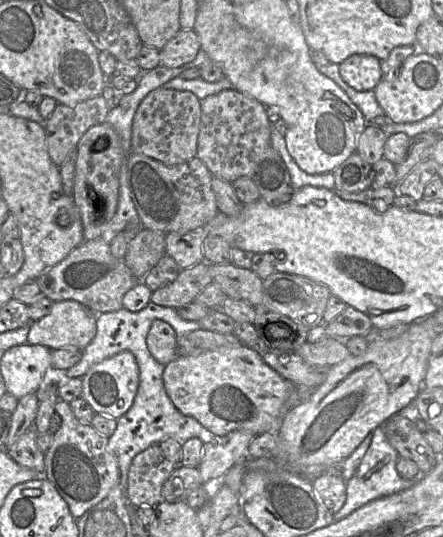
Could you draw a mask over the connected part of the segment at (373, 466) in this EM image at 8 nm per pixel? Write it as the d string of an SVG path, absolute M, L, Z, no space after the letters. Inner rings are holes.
M383 423L380 424L373 431L372 443L362 461L360 460L353 476L345 481L346 501L343 507L337 513L333 514L334 521L345 518L372 500L411 488L417 482L417 478L404 479L399 475L396 468L399 457L398 452L389 443L384 433Z

